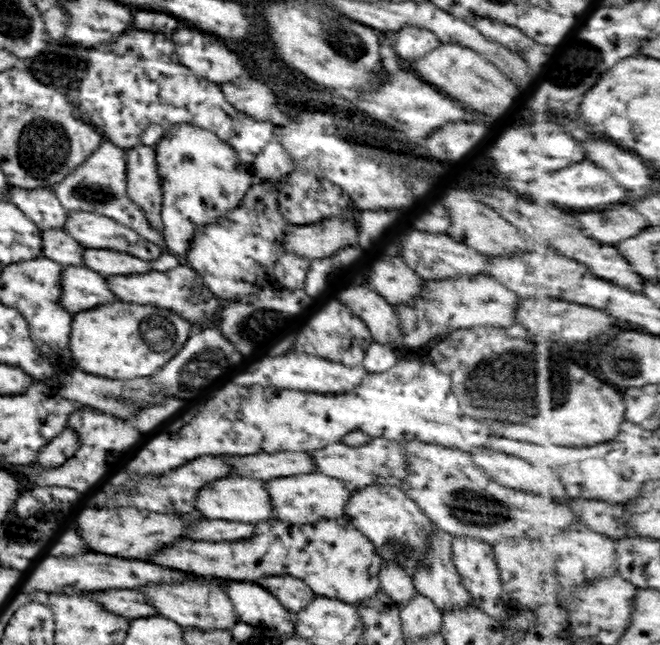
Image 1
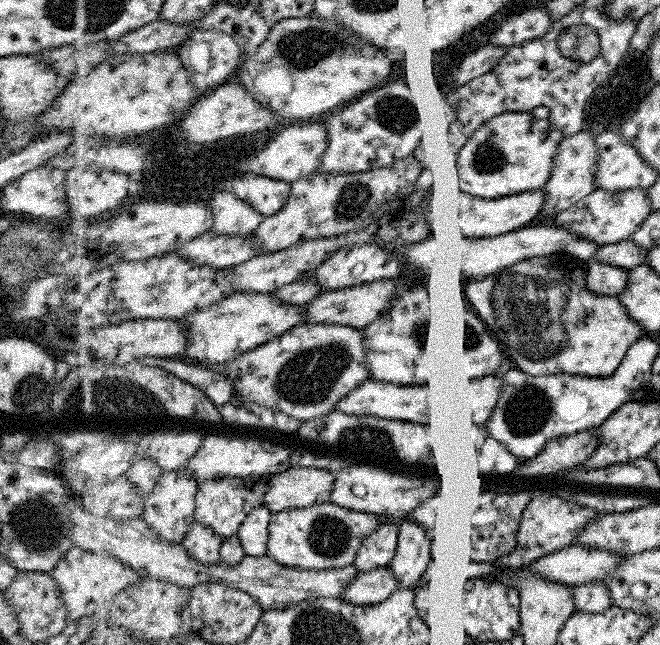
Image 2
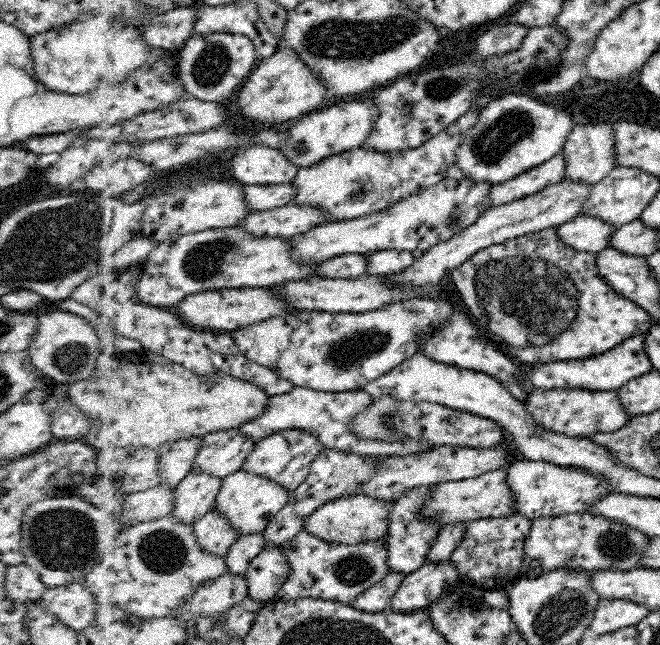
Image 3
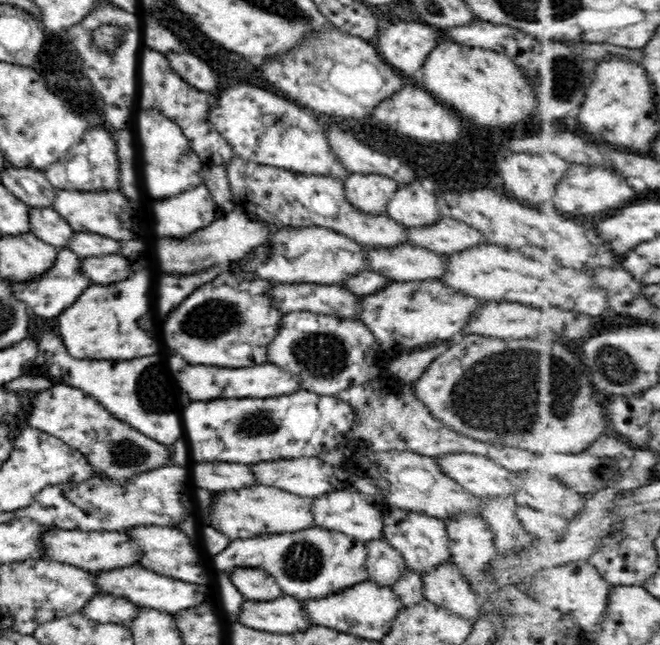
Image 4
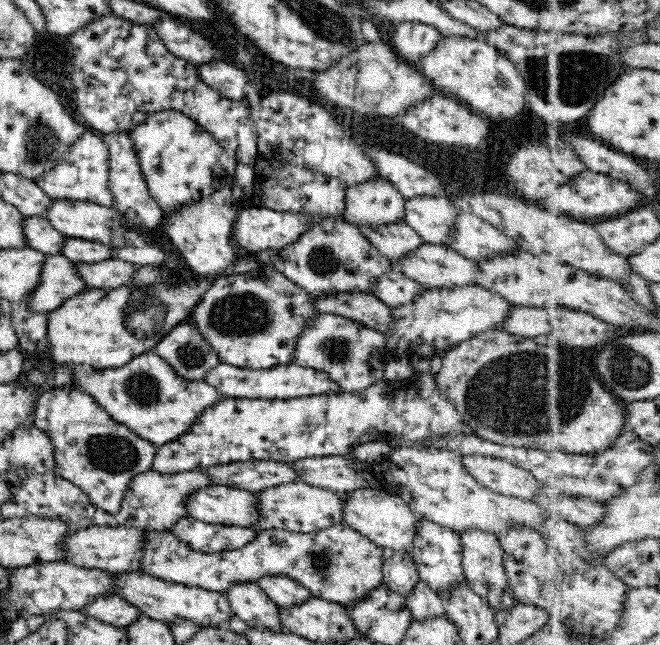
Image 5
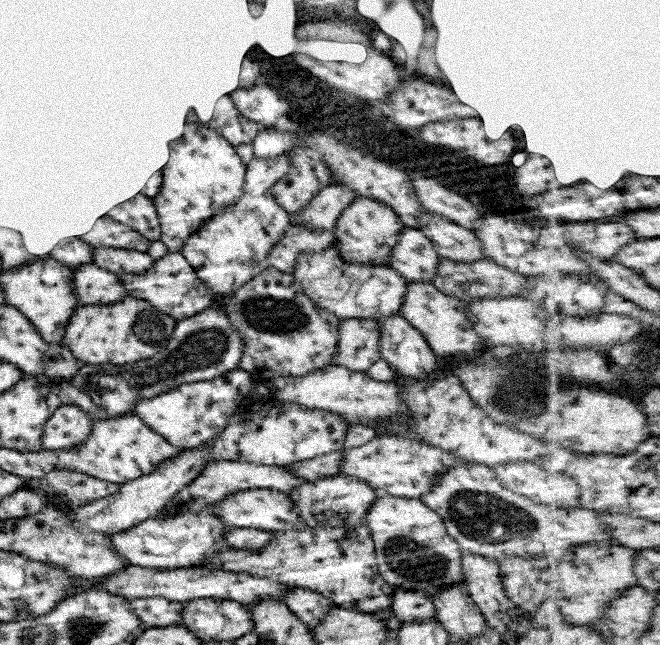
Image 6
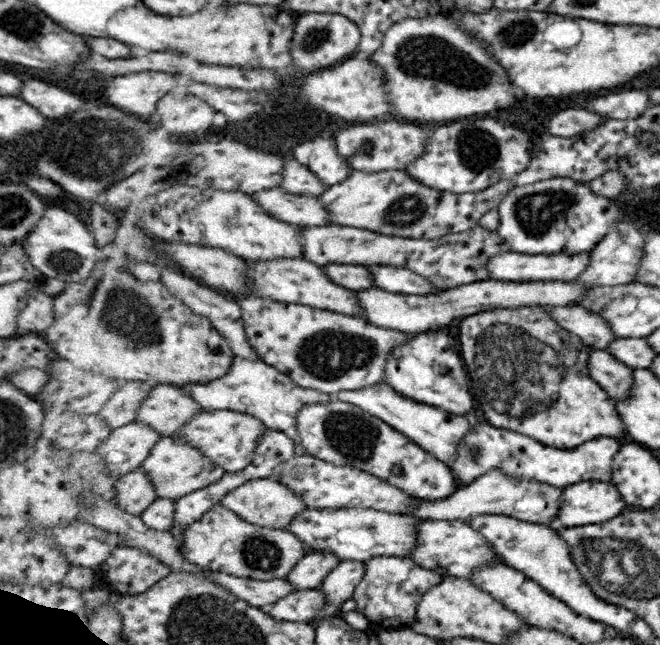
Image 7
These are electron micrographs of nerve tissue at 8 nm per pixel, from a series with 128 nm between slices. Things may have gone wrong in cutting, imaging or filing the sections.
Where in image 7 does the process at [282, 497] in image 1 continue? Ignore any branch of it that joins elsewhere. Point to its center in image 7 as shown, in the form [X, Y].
[357, 535]

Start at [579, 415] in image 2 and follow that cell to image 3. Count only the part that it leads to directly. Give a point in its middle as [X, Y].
[608, 373]

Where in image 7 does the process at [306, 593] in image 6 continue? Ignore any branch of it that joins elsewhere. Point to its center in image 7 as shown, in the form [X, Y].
[311, 572]

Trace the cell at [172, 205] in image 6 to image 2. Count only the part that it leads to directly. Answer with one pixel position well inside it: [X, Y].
[512, 154]

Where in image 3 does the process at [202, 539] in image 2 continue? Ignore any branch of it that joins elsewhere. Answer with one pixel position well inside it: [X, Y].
[214, 533]

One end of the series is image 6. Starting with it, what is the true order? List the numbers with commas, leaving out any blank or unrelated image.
6, 1, 5, 4, 2, 7, 3

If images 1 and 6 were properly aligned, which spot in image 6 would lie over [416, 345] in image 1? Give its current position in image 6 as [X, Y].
[427, 356]

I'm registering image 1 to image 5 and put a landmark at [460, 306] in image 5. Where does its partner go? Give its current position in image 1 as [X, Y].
[445, 291]

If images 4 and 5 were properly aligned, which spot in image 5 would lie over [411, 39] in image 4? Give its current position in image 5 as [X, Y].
[428, 38]

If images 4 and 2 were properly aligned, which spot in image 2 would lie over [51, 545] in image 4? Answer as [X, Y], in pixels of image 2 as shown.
[630, 526]

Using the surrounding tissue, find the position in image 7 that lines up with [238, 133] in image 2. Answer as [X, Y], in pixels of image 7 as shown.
[328, 111]

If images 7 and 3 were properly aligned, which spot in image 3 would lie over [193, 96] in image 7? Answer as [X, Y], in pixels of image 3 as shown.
[122, 159]

